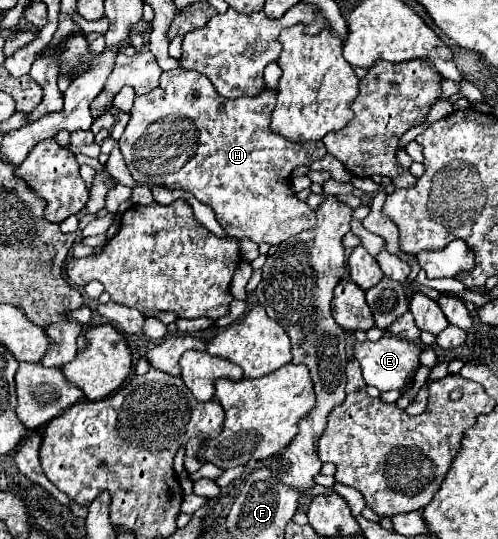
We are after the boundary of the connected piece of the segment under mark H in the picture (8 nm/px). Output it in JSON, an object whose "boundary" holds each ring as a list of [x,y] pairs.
{"boundary":[[[174,68],[162,72],[160,84],[152,92],[134,100],[130,122],[118,144],[136,184],[182,188],[214,210],[216,220],[228,236],[274,246],[288,240],[290,236],[300,234],[302,230],[312,230],[316,226],[316,214],[306,202],[300,202],[290,188],[290,172],[292,168],[300,164],[312,164],[326,154],[324,142],[290,144],[290,140],[284,136],[270,132],[274,104],[276,94],[270,90],[264,90],[262,96],[256,98],[222,100],[206,76]]]}

